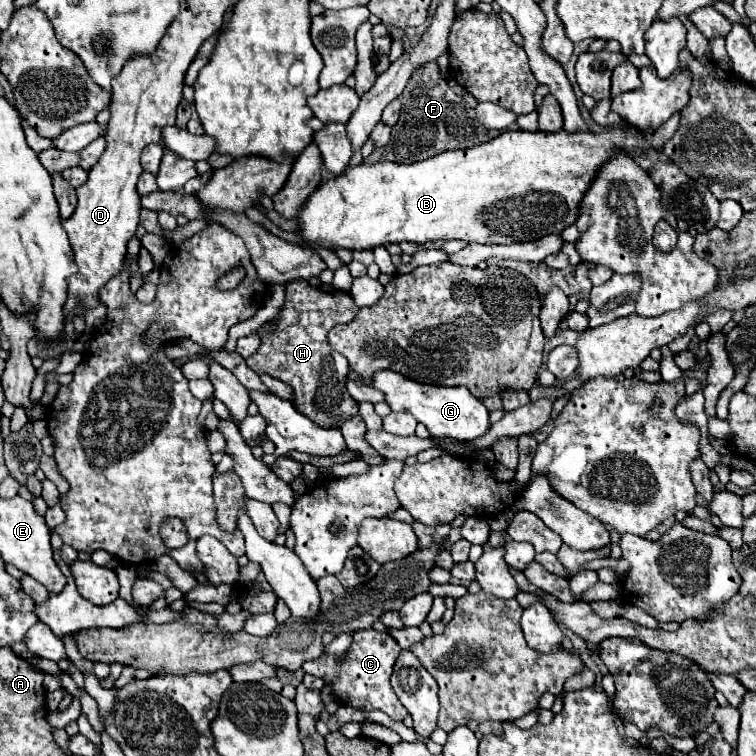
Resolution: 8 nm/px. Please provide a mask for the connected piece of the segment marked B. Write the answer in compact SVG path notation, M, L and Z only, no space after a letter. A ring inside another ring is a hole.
M605 128L601 132L525 132L505 130L497 138L467 148L437 154L415 164L359 164L347 168L335 180L319 186L299 212L299 234L317 246L341 246L347 250L367 250L385 242L463 240L477 244L515 244L539 240L547 234L559 234L577 220L577 204L589 188L589 180L597 176L597 168L609 160L609 152L645 154L639 138L625 134L623 128Z

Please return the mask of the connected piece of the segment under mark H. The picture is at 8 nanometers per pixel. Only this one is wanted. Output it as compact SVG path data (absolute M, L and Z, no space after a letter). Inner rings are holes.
M293 280L287 284L287 298L285 298L283 310L279 314L279 320L273 320L277 330L273 334L257 332L261 336L261 348L253 356L249 356L245 362L257 374L271 374L273 378L287 382L295 390L295 400L293 400L295 408L301 414L305 414L309 420L313 420L315 424L319 424L323 428L339 428L347 418L351 418L359 410L359 404L349 396L349 392L345 388L349 364L347 364L345 356L341 356L329 348L327 332L337 324L351 322L357 312L359 312L359 306L353 302L353 298L347 292L341 292L341 290L323 292L319 288L310 286L306 280Z

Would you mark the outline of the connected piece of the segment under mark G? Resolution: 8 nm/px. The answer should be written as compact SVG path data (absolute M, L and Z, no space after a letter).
M381 370L373 374L371 386L385 394L385 402L391 412L409 412L417 422L425 424L431 436L435 438L453 438L459 442L471 442L483 436L489 430L489 412L481 400L477 400L465 386L447 388L447 386L431 386L409 380L393 370Z

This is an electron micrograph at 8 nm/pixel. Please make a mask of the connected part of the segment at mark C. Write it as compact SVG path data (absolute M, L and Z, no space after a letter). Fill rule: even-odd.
M387 628L387 634L385 632L377 632L377 630L361 630L361 632L355 632L353 634L353 642L351 642L351 648L349 648L349 654L345 656L345 660L339 664L337 656L319 656L315 660L309 660L305 662L301 668L307 672L307 674L313 674L313 676L319 676L323 678L325 682L333 684L335 688L335 696L339 698L341 704L347 704L347 706L353 706L357 710L381 710L385 714L389 714L393 720L403 720L407 716L407 710L405 706L397 700L391 684L389 684L389 678L391 678L391 672L393 672L393 664L401 652L401 648L411 648L413 644L421 642L423 640L423 634L419 628Z

